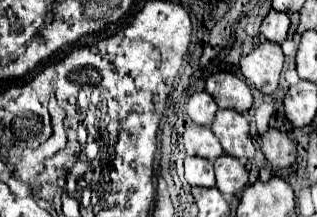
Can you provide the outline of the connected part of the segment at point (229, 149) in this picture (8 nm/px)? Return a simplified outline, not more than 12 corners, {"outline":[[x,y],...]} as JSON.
{"outline":[[217,110],[211,126],[225,154],[255,156],[249,122],[235,110]]}

